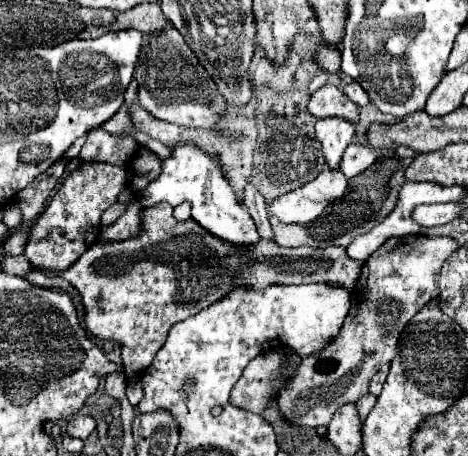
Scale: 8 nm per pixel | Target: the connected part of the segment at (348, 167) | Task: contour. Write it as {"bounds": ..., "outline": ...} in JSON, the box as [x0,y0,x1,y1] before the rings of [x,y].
{"bounds":[340,144,376,178],"outline":[[[350,144],[344,150],[342,162],[340,162],[340,170],[346,178],[354,178],[360,172],[364,172],[366,168],[370,168],[376,160],[376,154],[372,148],[366,148],[362,144]]]}

